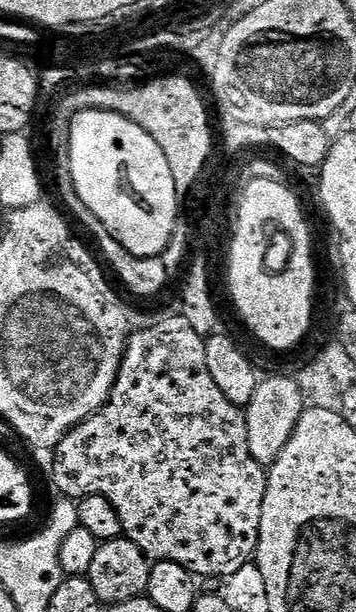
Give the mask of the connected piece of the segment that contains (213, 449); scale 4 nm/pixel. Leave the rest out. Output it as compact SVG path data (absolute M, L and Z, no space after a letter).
M182 316L176 318L163 318L160 322L155 322L152 326L147 326L144 330L139 330L130 335L127 340L127 347L123 353L123 359L119 365L119 371L116 374L116 380L111 388L111 394L107 397L107 402L95 414L90 414L83 422L77 424L67 433L63 439L59 441L58 446L53 451L55 463L51 466L51 478L55 481L55 486L60 491L60 495L66 496L72 500L83 498L87 494L103 494L105 500L109 500L109 504L113 504L113 508L117 508L117 516L121 516L121 524L123 525L123 533L126 538L133 540L133 544L137 544L137 548L141 548L141 552L146 554L148 558L155 562L172 562L173 564L181 564L181 568L185 568L189 573L203 578L220 578L220 580L229 579L235 572L240 571L241 567L250 563L255 556L255 549L259 547L259 529L261 528L261 508L265 504L265 492L267 491L267 475L268 471L257 460L253 460L253 452L249 452L249 432L247 431L247 416L240 407L234 406L226 396L221 393L221 388L217 388L213 376L209 376L209 363L205 360L205 338L198 335L193 330L192 325Z

